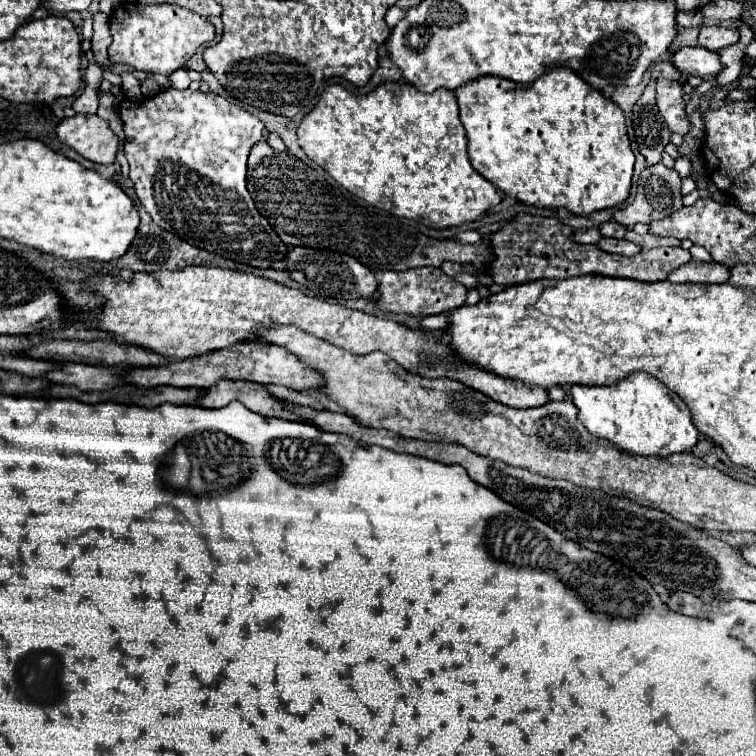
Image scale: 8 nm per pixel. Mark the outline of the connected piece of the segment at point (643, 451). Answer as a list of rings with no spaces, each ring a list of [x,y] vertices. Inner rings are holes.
[[[634,372],[620,384],[588,386],[572,384],[570,396],[578,408],[578,420],[598,438],[606,438],[618,448],[640,456],[672,456],[690,452],[700,440],[700,432],[692,422],[688,406],[668,390],[658,378],[644,372]]]

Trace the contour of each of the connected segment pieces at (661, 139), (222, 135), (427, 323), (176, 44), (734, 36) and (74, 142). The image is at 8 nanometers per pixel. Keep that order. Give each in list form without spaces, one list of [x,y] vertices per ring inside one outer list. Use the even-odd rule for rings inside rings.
[[[652,78],[646,86],[644,94],[636,102],[632,110],[634,120],[634,134],[640,148],[640,154],[646,158],[648,166],[660,162],[664,146],[670,140],[670,128],[666,126],[664,118],[658,114],[656,108],[656,80]]]
[[[190,88],[160,90],[160,94],[144,98],[140,104],[124,100],[120,104],[120,118],[126,132],[124,154],[130,164],[130,180],[142,206],[158,226],[178,234],[192,246],[258,268],[270,268],[272,262],[286,256],[288,246],[274,234],[270,222],[264,222],[246,188],[250,148],[264,138],[260,118],[214,92],[194,92]]]
[[[445,313],[426,316],[420,321],[420,328],[425,330],[444,330],[448,326],[448,317]]]
[[[120,4],[110,14],[112,44],[108,46],[108,60],[112,64],[126,64],[146,74],[172,74],[184,68],[196,50],[214,40],[214,24],[198,14],[176,4]]]
[[[702,26],[700,28],[700,36],[698,36],[698,44],[718,52],[720,48],[732,46],[740,40],[738,30],[730,30],[730,28],[720,28],[720,26]]]
[[[76,114],[74,118],[64,118],[56,132],[62,144],[74,148],[92,162],[112,164],[116,160],[118,138],[110,124],[98,114]]]

